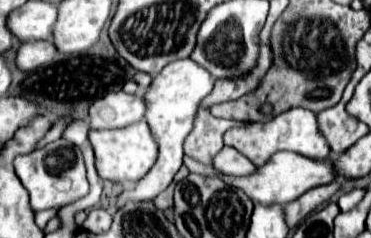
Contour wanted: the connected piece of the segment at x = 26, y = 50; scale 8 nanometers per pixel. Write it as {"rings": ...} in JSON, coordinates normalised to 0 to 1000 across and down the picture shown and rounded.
{"rings":[[[81,172],[59,181],[43,214],[43,282],[59,298],[97,290],[108,273],[129,273],[156,214],[146,214],[140,172]]]}

